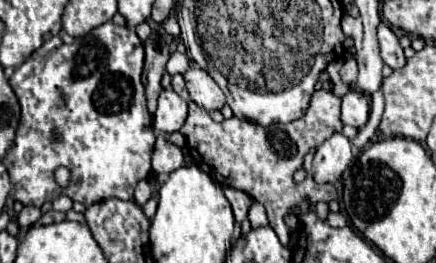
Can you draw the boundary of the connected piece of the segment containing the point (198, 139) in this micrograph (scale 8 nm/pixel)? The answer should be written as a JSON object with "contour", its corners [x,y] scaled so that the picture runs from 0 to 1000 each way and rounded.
{"contour":[[[722,346],[709,414],[690,452],[654,475],[599,483],[544,445],[516,452],[511,468],[493,468],[470,414],[452,407],[438,384],[433,445],[420,468],[415,506],[429,529],[443,620],[470,658],[479,658],[502,703],[553,719],[585,764],[608,779],[617,856],[631,871],[640,916],[658,932],[667,871],[654,848],[654,817],[690,817],[695,802],[709,802],[722,772],[755,772],[773,749],[764,703],[727,703],[718,681],[700,681],[695,696],[677,703],[672,658],[695,627],[695,605],[709,567],[732,559],[745,529],[787,490],[778,414],[782,369],[755,346]]]}

